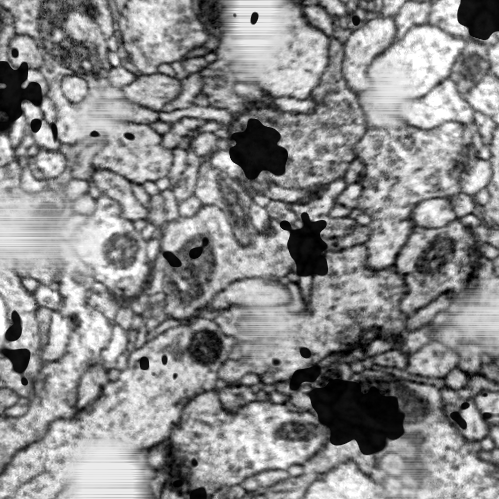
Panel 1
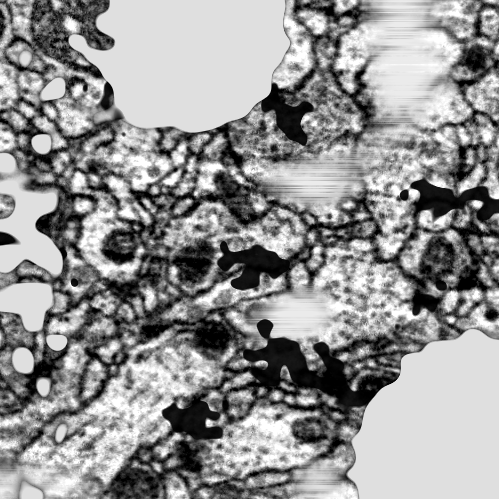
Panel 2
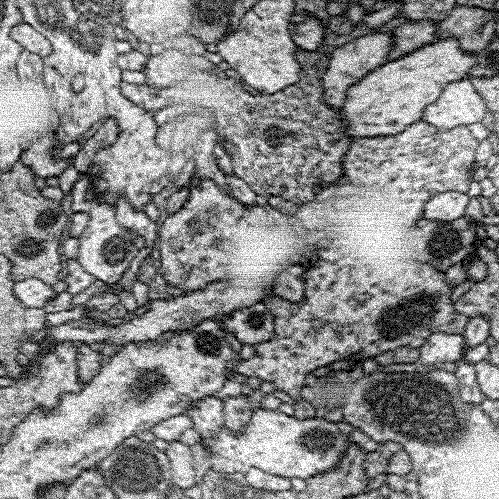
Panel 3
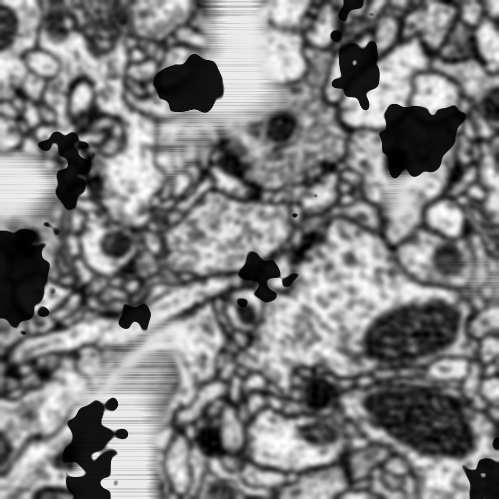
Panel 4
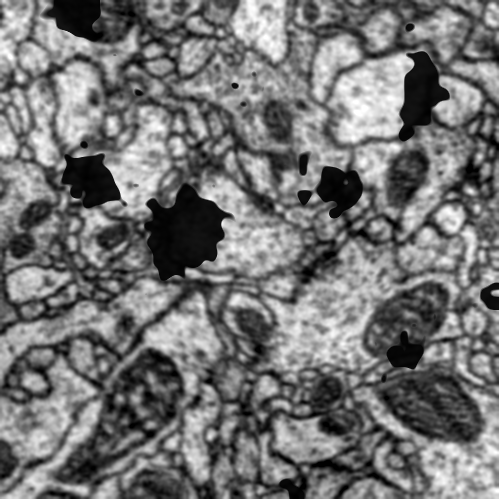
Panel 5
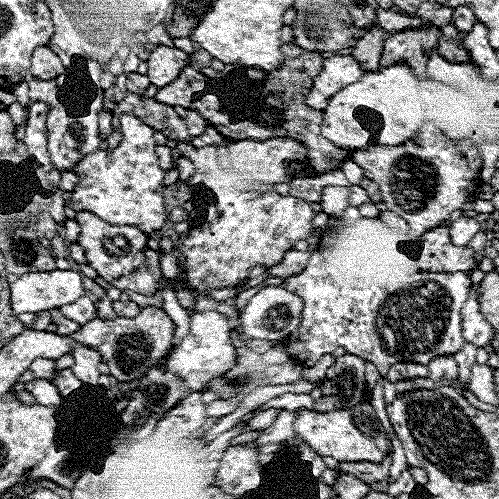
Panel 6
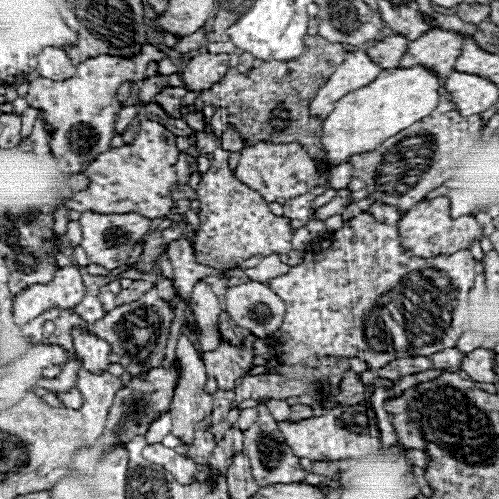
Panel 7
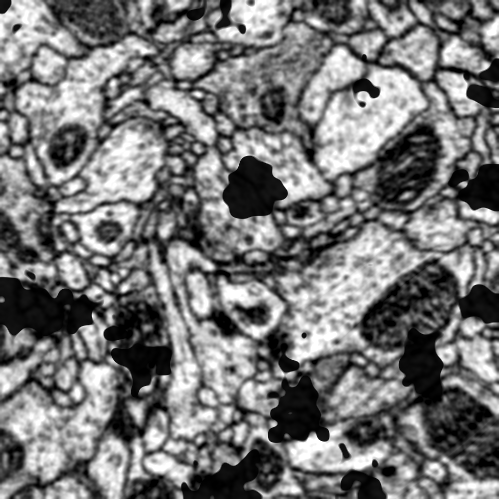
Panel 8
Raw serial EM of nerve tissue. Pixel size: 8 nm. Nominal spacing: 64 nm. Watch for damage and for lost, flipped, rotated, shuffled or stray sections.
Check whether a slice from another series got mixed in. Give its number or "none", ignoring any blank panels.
none

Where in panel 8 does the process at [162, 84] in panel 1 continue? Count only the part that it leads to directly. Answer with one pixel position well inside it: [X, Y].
[192, 62]

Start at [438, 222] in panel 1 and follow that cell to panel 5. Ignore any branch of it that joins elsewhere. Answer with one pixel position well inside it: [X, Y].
[450, 217]

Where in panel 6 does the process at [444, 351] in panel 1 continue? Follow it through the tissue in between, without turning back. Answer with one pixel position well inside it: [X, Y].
[444, 368]

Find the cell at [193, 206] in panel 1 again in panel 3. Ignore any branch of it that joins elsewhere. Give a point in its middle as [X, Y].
[177, 201]

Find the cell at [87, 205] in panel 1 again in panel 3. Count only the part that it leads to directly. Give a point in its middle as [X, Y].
[79, 223]

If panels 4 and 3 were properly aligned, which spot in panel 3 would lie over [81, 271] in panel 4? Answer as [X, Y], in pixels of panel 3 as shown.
[79, 274]

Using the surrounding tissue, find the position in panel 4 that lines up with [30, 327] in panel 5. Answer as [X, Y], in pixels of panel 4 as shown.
[38, 341]

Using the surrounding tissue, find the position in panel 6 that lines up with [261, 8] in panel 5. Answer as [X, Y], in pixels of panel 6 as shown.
[243, 27]

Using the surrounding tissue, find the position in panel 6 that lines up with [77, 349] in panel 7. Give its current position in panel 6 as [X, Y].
[70, 347]

